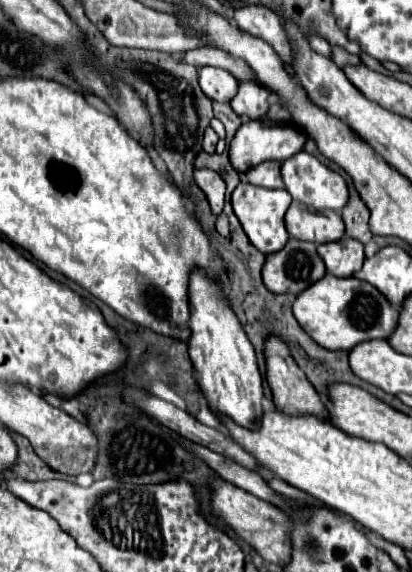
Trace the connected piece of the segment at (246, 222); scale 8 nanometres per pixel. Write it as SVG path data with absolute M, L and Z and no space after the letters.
M240 182L236 186L236 190L232 192L234 214L238 216L246 236L250 238L250 242L262 254L274 254L288 242L288 232L286 232L286 226L284 226L284 214L288 210L290 202L292 202L292 198L286 190L266 190L266 188L250 186L246 182Z

